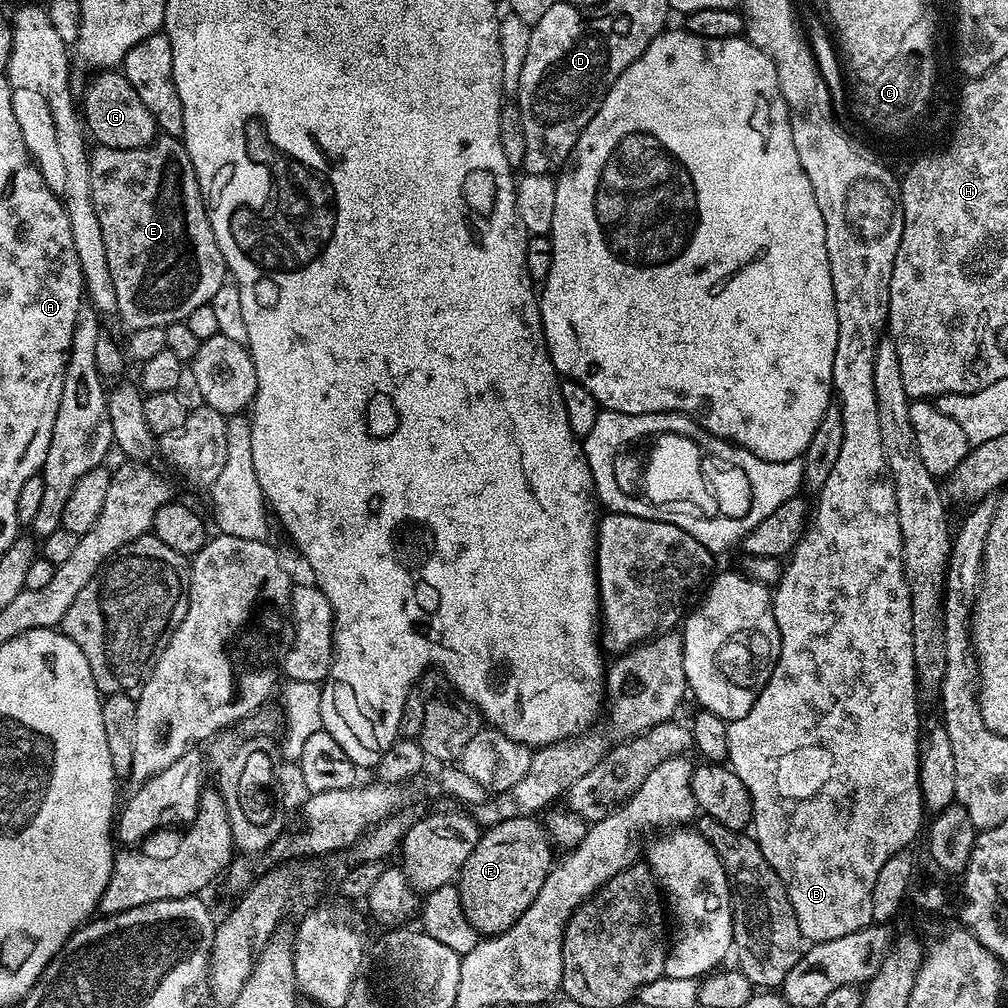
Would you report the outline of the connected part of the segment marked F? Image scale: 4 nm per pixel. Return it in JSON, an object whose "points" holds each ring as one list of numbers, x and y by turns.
{"points":[[515,816,483,829,478,846,466,858,458,877,462,910,481,937,505,932,526,914,552,869,552,852,554,845,547,828,531,816]]}

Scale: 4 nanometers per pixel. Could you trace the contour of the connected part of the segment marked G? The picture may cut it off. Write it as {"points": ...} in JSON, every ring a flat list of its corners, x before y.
{"points":[[100,70,88,84,82,100,82,120,87,131,96,139,95,143,102,148,117,148,130,150,131,148,145,148,158,135,156,119,150,110,138,98,134,86,120,70]]}

